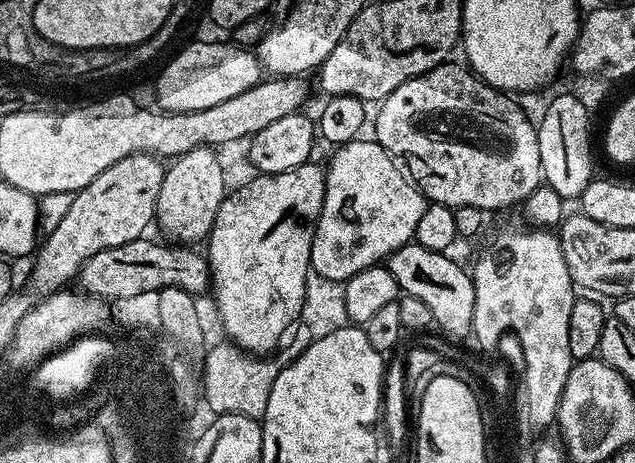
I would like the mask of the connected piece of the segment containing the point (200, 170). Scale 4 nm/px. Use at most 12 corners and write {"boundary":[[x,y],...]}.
{"boundary":[[217,152],[163,172],[156,225],[182,247],[209,238],[226,194]]}

